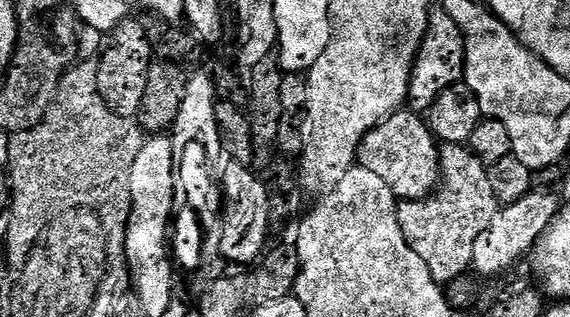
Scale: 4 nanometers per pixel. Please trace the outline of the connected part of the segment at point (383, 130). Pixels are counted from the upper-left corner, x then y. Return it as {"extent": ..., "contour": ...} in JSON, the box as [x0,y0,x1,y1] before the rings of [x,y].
{"extent":[358,110,440,202],"contour":[[[411,110],[393,112],[388,119],[383,120],[380,125],[371,128],[364,135],[364,139],[360,141],[358,164],[359,167],[370,170],[370,174],[382,178],[382,182],[386,182],[386,186],[392,188],[392,193],[400,202],[405,200],[425,200],[426,197],[437,191],[440,183],[440,148],[427,123]]]}

